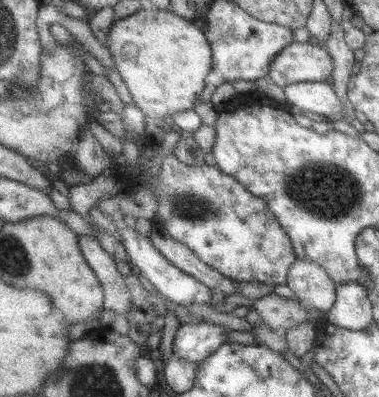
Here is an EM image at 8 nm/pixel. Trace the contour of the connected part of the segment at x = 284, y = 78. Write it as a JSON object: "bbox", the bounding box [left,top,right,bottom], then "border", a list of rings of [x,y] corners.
{"bbox":[268,42,332,88],"border":[[[291,42],[269,64],[268,76],[282,88],[299,82],[323,82],[332,75],[329,52],[309,42]]]}

